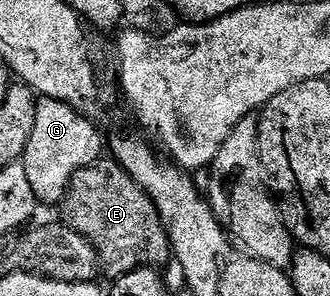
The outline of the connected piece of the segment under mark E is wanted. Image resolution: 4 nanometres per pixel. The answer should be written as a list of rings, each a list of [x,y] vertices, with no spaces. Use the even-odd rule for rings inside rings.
[[[100,160],[89,168],[81,168],[81,172],[77,172],[69,184],[67,195],[61,203],[62,210],[62,221],[85,236],[89,244],[93,244],[99,257],[100,271],[108,274],[108,279],[120,278],[134,270],[163,268],[167,261],[172,261],[171,241],[157,208],[151,203],[150,196],[133,180],[133,176],[129,176],[129,172],[125,172],[125,168],[114,160]]]

